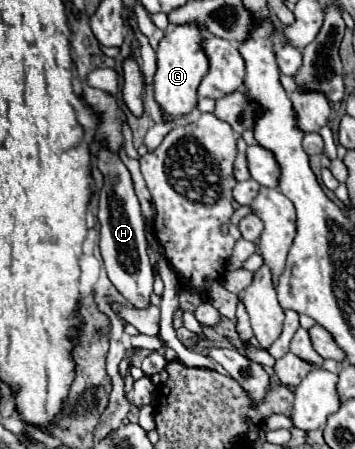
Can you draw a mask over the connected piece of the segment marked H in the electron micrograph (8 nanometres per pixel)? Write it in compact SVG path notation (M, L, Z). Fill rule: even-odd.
M107 145L101 147L97 153L97 169L103 175L103 187L99 189L99 213L97 213L99 235L101 235L99 239L101 257L105 261L107 275L111 283L117 287L117 291L133 307L143 309L149 305L149 295L153 291L153 267L147 253L145 221L133 189L133 181L125 163Z

